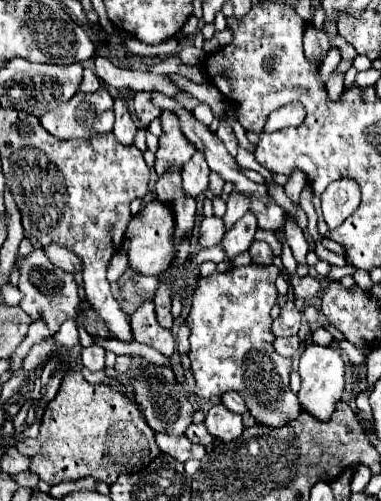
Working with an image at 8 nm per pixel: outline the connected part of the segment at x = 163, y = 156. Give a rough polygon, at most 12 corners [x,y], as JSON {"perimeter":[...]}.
{"perimeter":[[163,112],[154,170],[181,170],[195,154],[175,116]]}

